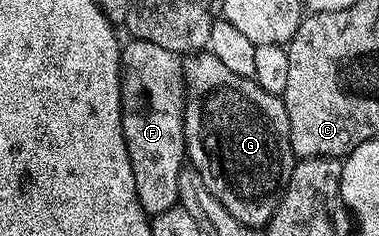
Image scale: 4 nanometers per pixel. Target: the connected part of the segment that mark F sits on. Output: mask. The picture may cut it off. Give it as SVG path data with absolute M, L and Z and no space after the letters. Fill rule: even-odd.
M129 39L120 49L120 113L122 114L122 134L126 138L126 150L130 154L130 166L134 170L134 186L138 190L138 202L142 210L149 217L162 214L162 210L170 210L178 204L178 174L186 166L186 149L184 146L184 102L186 89L184 87L184 73L182 60L179 55L170 50L162 50L162 46L154 42L142 42L141 40Z

